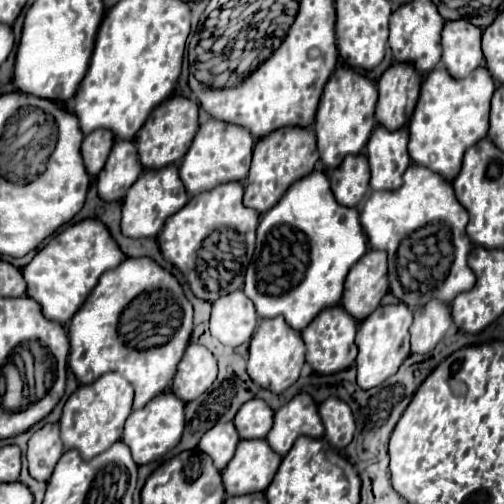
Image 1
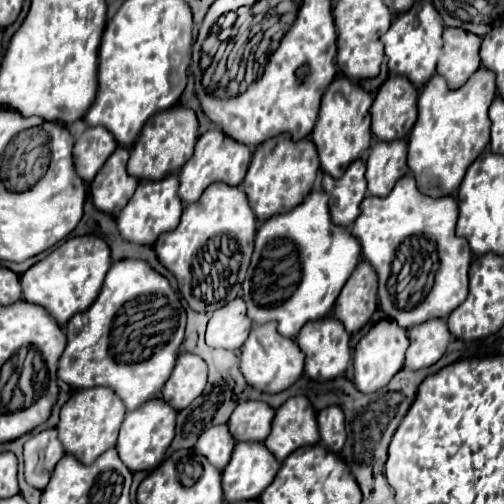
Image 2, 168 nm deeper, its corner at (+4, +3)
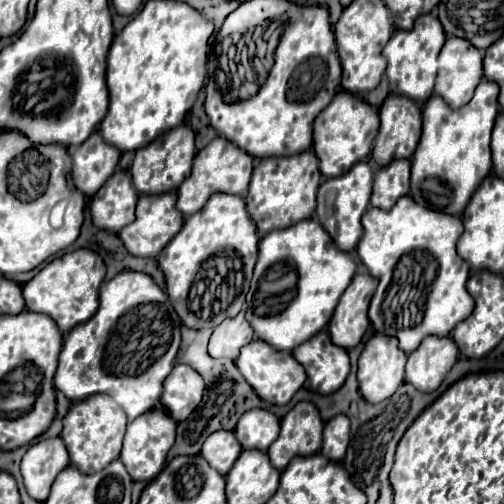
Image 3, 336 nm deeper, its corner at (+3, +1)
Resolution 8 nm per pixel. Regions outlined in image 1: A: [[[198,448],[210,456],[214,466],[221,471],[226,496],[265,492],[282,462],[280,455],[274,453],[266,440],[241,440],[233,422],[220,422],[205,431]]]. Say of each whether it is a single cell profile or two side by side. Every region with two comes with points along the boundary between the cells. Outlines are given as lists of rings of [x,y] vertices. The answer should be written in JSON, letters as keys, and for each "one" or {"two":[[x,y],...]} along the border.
{"A":{"two":[[240,439],[234,454],[222,471]]}}

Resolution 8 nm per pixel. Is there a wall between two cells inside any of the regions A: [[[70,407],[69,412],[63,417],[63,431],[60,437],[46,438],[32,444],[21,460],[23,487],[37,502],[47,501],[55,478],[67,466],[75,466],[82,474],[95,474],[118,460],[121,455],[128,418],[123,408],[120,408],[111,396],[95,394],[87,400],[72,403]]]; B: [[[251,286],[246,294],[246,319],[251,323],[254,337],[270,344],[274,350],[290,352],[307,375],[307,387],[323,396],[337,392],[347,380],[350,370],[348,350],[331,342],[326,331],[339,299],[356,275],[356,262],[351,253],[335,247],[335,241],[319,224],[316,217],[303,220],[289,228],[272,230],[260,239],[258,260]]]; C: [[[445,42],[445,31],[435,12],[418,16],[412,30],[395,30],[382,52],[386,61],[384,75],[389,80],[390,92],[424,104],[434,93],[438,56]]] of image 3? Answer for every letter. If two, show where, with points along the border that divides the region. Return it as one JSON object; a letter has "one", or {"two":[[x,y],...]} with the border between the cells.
{"A":{"two":[[60,436],[66,448],[70,464]]},"B":{"two":[[325,329],[323,328],[309,339],[304,340],[292,352]]},"C":"one"}

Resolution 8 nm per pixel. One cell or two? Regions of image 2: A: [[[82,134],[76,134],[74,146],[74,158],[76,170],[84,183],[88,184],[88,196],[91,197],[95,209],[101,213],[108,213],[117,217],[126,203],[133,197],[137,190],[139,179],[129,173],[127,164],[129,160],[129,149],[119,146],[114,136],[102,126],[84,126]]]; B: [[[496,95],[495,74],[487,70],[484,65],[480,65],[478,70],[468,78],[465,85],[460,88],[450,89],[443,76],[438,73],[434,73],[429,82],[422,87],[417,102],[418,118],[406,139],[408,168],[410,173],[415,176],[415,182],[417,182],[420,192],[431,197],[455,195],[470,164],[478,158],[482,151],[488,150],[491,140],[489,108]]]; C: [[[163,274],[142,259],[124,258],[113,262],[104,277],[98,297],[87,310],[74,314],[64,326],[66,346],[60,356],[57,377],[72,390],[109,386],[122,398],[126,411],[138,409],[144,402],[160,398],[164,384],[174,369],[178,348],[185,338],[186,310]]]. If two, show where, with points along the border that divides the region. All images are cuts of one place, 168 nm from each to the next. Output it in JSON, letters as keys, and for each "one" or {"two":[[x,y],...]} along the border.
{"A":{"two":[[118,145],[102,165],[87,183]]},"B":"one","C":"one"}

